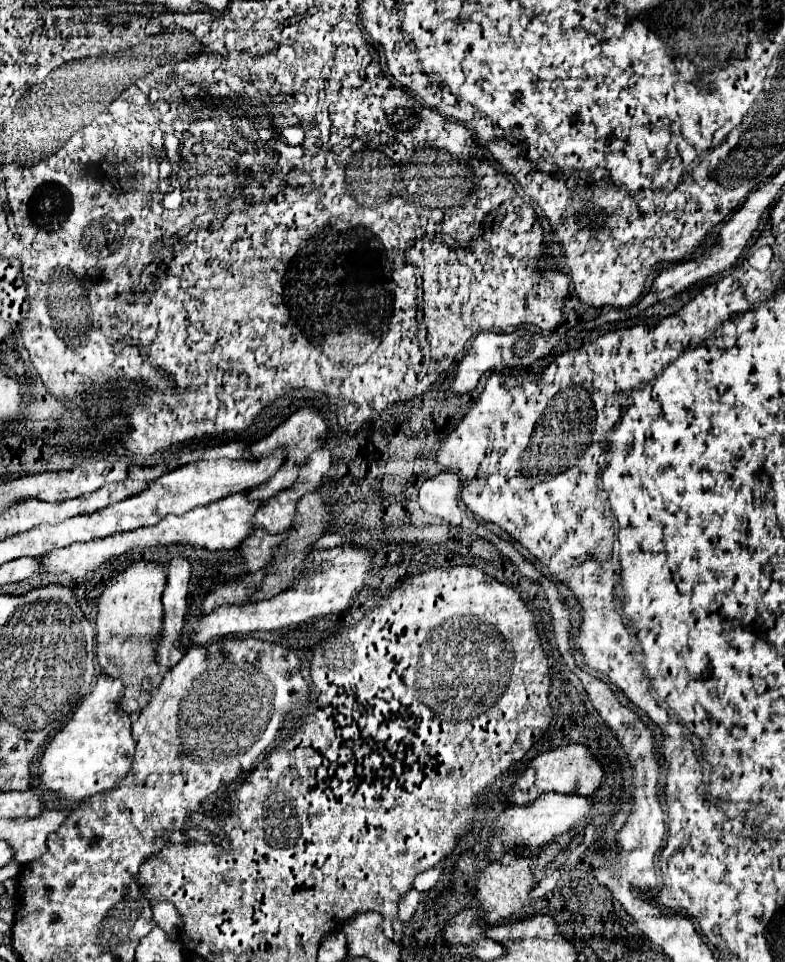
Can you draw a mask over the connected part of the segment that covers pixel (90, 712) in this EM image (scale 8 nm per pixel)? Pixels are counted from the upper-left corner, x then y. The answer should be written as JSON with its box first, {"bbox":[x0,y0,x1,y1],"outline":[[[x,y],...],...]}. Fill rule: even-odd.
{"bbox":[38,675,134,801],"outline":[[[100,675],[66,727],[60,729],[46,747],[38,765],[42,789],[68,801],[82,801],[94,793],[108,791],[110,787],[116,787],[118,779],[130,769],[134,747],[130,715],[116,705],[116,679]]]}

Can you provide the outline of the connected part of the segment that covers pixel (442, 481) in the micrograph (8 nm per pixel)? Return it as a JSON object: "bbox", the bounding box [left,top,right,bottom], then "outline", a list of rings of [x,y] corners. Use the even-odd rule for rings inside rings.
{"bbox":[418,471,500,543],"outline":[[[444,471],[424,481],[420,485],[418,503],[426,513],[442,521],[448,521],[450,525],[460,525],[490,543],[500,539],[492,531],[488,531],[484,525],[478,525],[470,515],[466,515],[460,509],[460,479],[450,471]]]}

